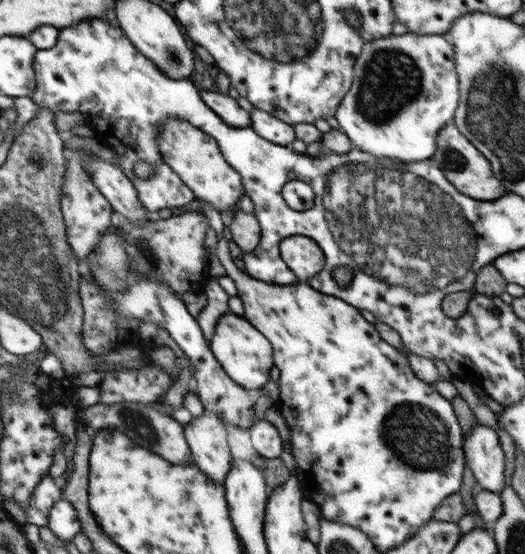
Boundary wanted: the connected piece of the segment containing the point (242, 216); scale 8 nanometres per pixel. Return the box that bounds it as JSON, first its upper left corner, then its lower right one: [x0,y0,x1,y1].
[229,208,261,254]

